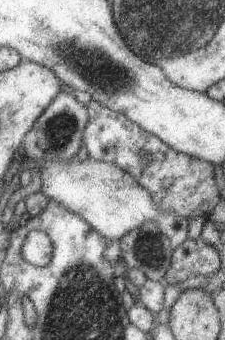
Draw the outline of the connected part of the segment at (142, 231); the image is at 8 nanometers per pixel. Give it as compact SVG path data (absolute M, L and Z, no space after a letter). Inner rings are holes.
M145 221L118 242L127 268L139 269L155 282L172 275L171 239L161 233L157 221Z

